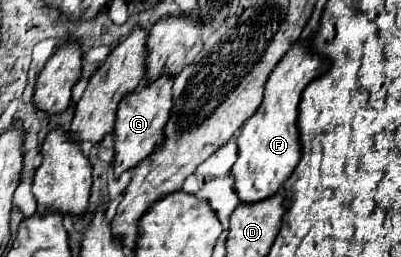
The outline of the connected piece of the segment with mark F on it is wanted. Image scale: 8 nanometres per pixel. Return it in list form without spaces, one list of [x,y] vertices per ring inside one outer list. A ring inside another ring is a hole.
[[[297,41],[283,57],[283,61],[275,67],[275,73],[271,73],[265,85],[265,99],[261,107],[251,119],[245,121],[243,129],[237,135],[239,157],[231,173],[235,179],[233,189],[239,197],[239,203],[257,203],[275,195],[295,171],[295,165],[299,163],[301,157],[301,141],[297,129],[301,93],[313,79],[327,71],[329,67],[327,63],[329,61],[313,53],[309,45]]]

